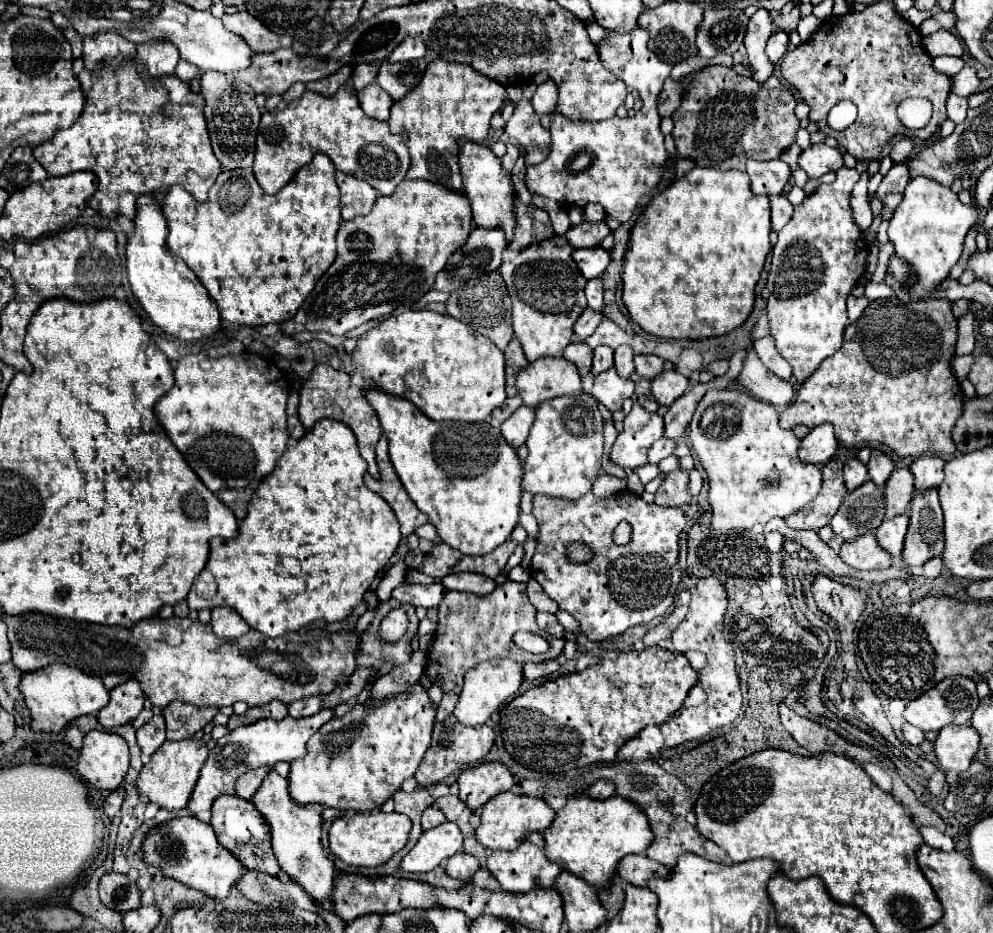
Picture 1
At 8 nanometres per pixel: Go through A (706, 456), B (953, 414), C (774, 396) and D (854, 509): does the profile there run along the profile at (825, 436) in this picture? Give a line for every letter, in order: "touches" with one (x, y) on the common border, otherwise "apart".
A: touches (802, 460)
B: touches (832, 427)
C: apart
D: apart

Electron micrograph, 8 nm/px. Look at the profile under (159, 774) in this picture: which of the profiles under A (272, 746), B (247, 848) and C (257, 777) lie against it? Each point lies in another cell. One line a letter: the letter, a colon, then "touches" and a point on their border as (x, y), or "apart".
A: touches (196, 781)
B: apart
C: apart

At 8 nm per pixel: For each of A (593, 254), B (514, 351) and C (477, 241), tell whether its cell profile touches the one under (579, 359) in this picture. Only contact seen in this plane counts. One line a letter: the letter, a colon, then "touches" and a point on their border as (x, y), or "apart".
A: apart
B: apart
C: apart

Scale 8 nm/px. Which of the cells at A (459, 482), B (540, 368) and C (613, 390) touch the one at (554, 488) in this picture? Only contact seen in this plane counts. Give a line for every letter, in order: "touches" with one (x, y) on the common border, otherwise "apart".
A: touches (521, 477)
B: touches (558, 396)
C: touches (594, 397)

